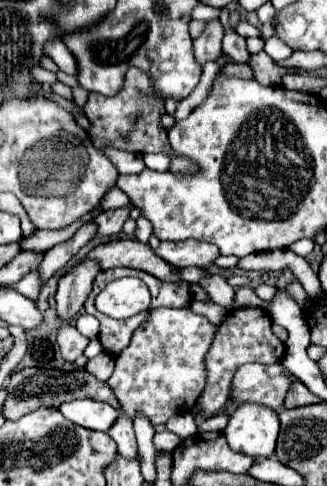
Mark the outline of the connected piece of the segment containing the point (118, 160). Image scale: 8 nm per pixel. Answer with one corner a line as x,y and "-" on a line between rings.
106,148
104,154
114,162
114,166
118,168
120,174
136,174
136,172
142,172
146,168
140,154
120,152
120,150
114,150
114,148

